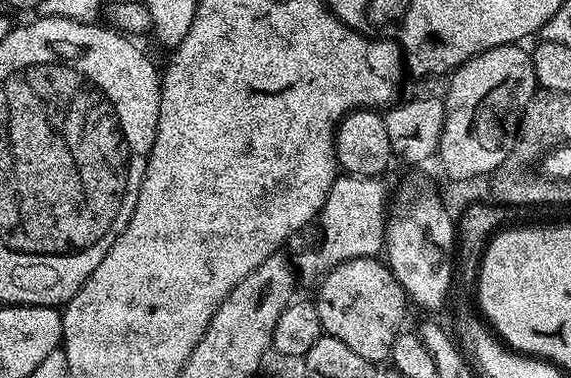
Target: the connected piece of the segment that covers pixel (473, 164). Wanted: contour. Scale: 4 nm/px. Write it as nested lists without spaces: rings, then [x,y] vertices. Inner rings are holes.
[[[519,44],[489,48],[450,71],[447,94],[442,95],[445,120],[437,162],[453,181],[467,182],[482,174],[494,175],[515,149],[519,119],[537,92],[533,60],[523,48]]]

